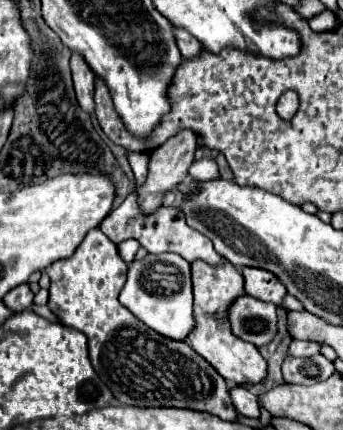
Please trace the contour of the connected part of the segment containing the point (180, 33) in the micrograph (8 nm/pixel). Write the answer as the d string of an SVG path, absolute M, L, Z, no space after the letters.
M174 29L174 37L176 37L176 45L180 45L180 53L184 59L196 57L200 53L202 45L196 41L196 37L184 35L184 29Z

